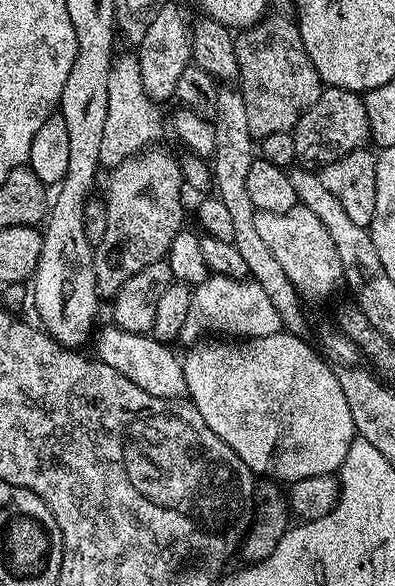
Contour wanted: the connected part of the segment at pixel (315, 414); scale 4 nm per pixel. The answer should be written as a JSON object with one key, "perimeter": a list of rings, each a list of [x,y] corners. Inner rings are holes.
{"perimeter":[[[287,331],[252,340],[239,338],[234,342],[207,338],[196,343],[188,351],[192,351],[188,356],[182,357],[190,403],[195,405],[209,430],[228,444],[233,454],[237,454],[256,477],[294,482],[338,473],[345,462],[345,454],[349,454],[349,446],[357,438],[336,369],[318,351],[315,353],[307,342],[304,337]]]}

